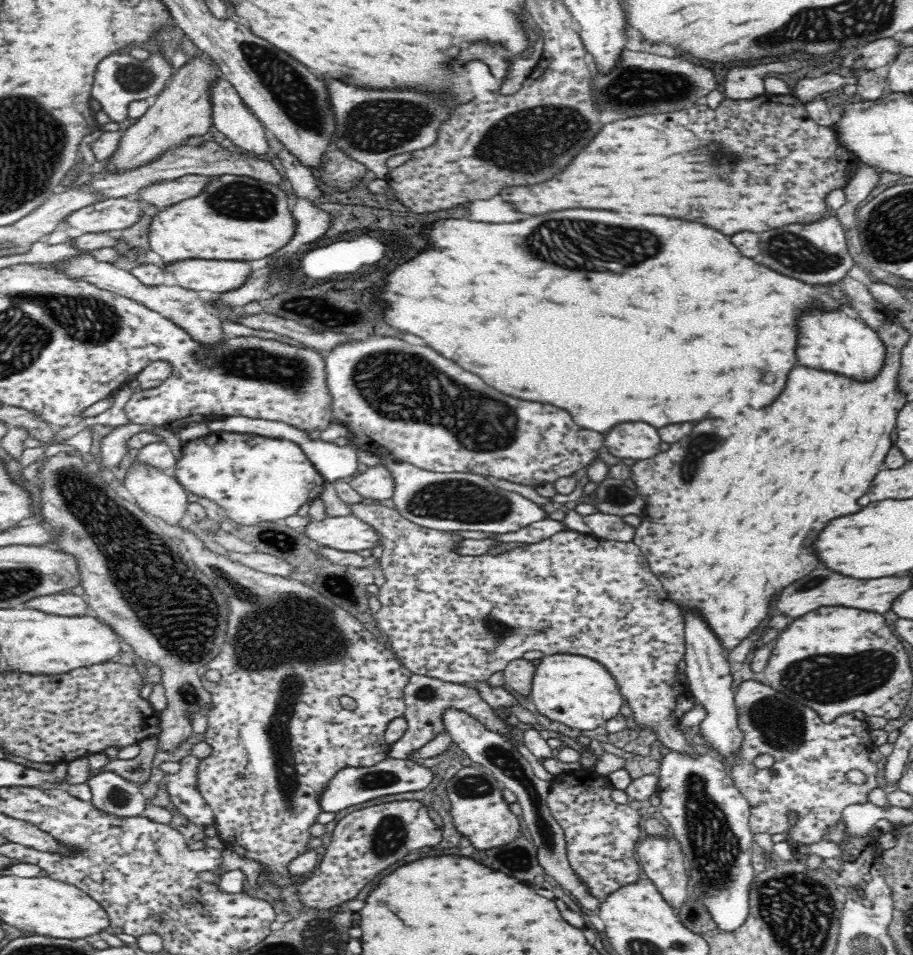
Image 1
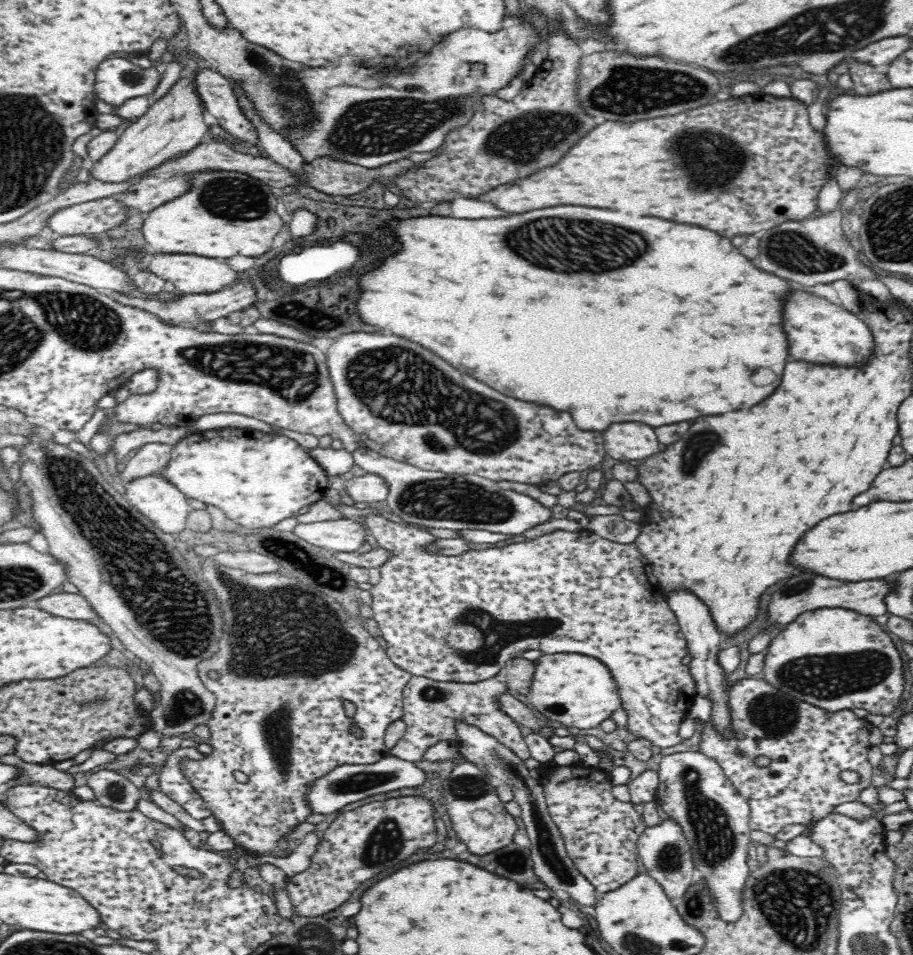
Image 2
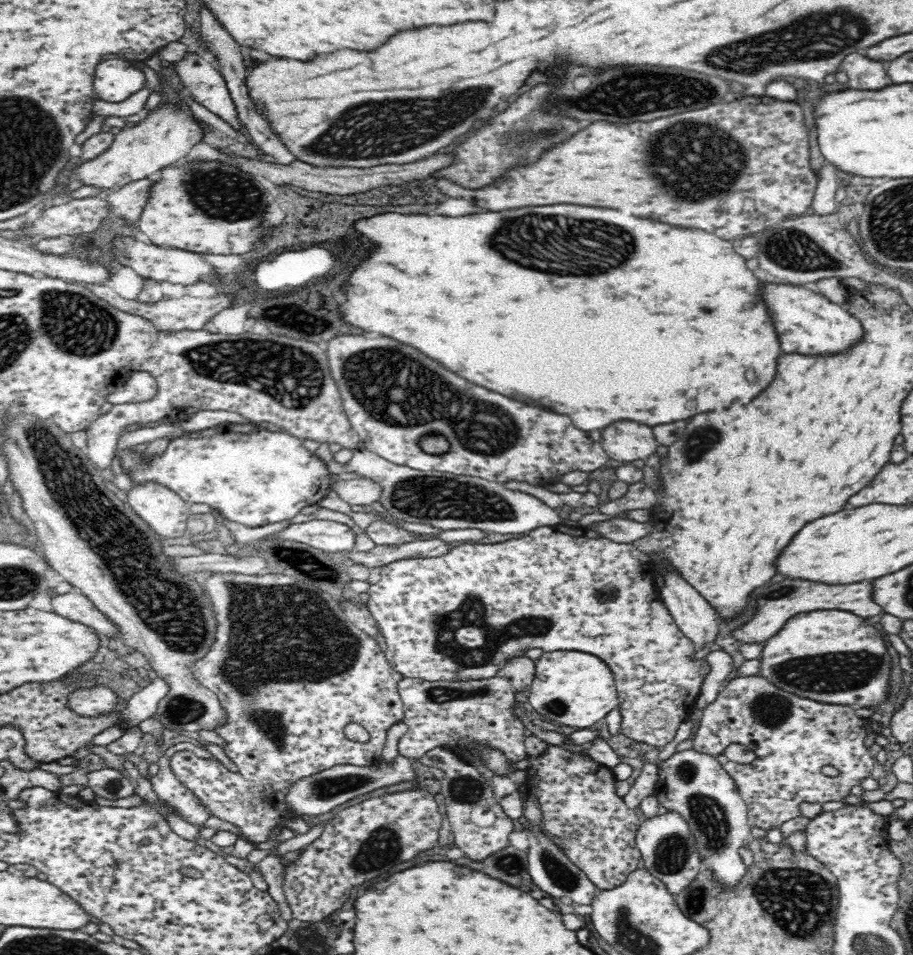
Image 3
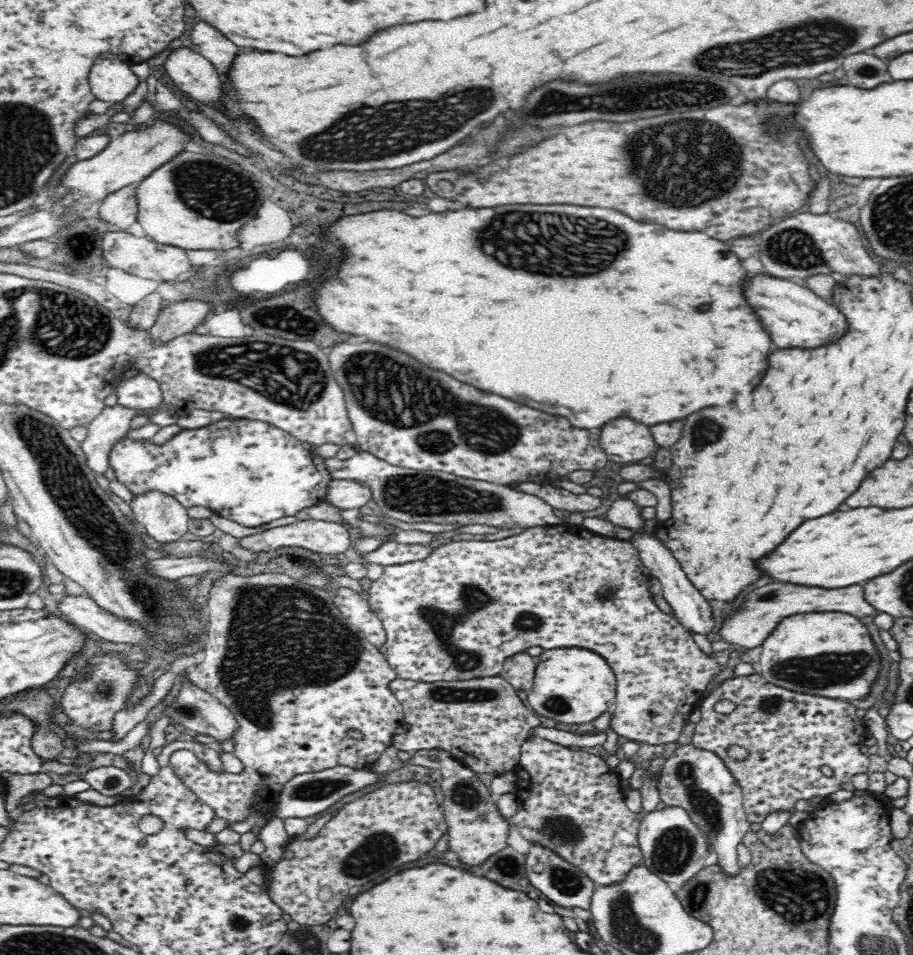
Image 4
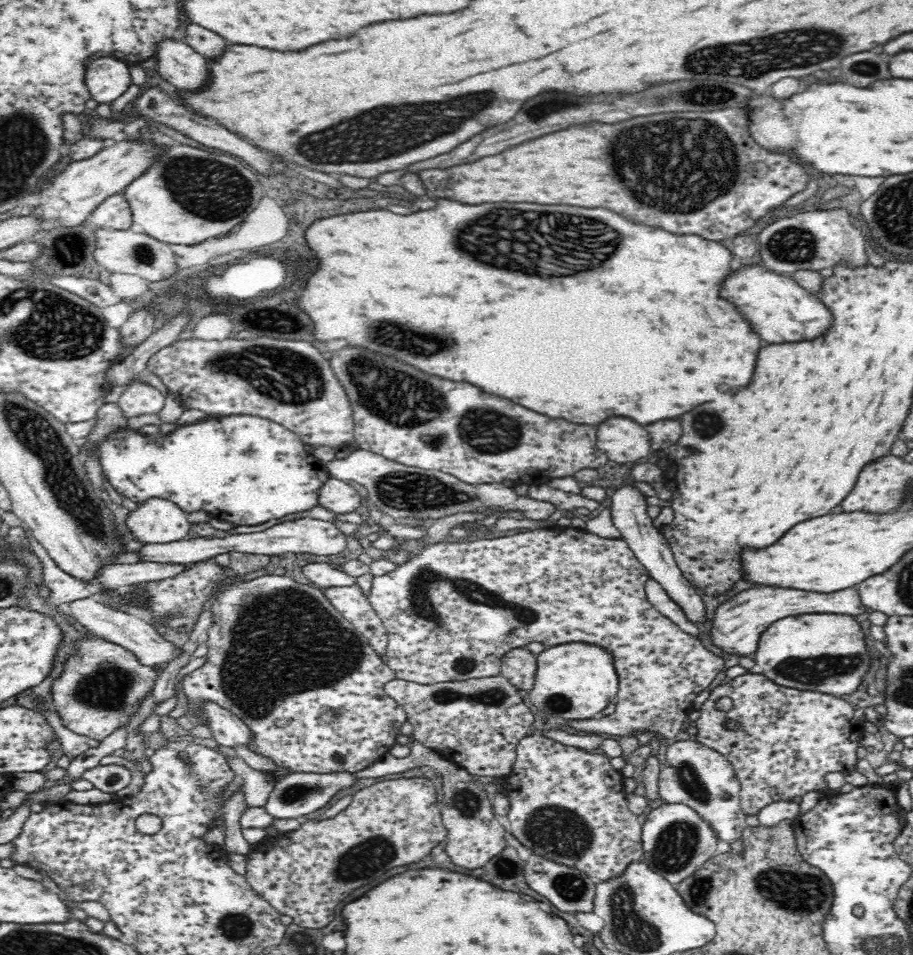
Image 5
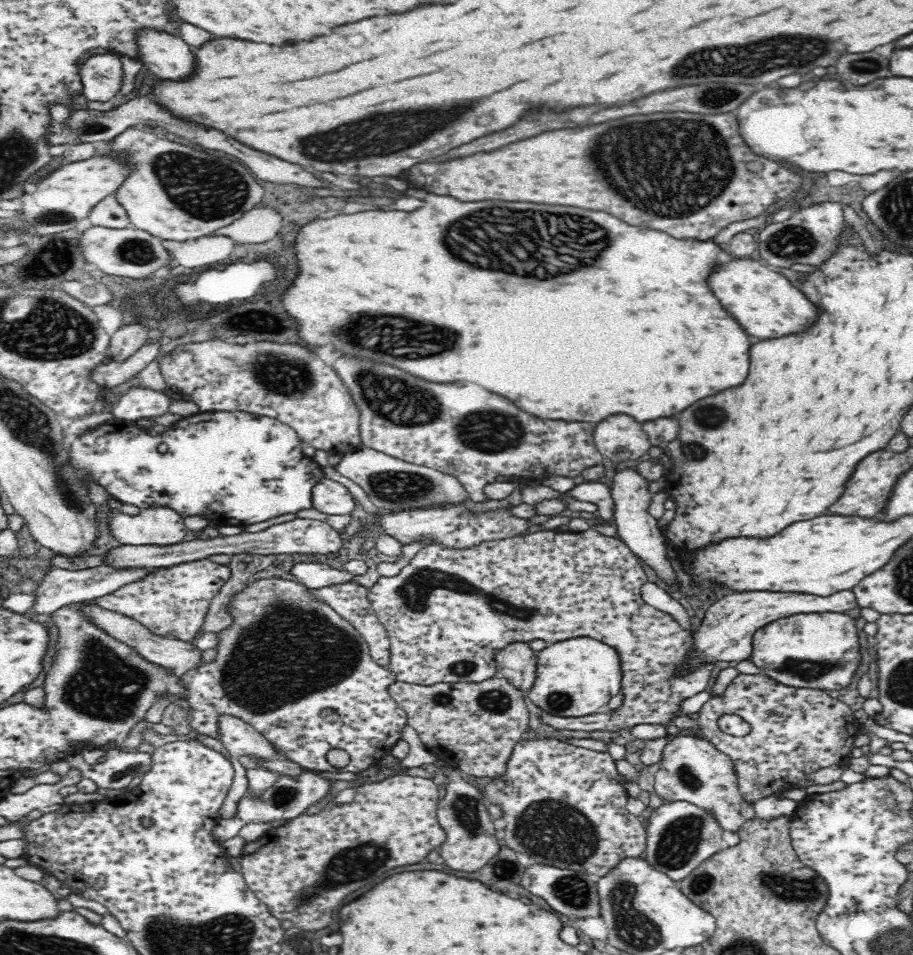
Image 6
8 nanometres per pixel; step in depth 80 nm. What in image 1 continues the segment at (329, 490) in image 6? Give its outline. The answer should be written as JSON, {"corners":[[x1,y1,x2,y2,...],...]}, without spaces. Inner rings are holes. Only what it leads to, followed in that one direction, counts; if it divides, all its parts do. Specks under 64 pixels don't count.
{"corners":[[384,467,369,468,347,480,362,498,371,498,374,502,392,498,394,492,394,481]]}

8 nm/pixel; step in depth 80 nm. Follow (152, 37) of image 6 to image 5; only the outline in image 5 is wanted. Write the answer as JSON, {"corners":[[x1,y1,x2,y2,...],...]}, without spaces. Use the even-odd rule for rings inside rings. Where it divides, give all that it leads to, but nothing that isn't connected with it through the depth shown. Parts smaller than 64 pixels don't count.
{"corners":[[162,38,156,44,156,68,151,74,184,90,198,90,208,82,208,64,188,43]]}

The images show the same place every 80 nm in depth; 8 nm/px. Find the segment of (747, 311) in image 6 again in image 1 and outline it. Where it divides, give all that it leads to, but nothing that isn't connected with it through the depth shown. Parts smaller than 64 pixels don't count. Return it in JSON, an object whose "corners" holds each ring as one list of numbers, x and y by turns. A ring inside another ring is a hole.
{"corners":[[810,310,800,316,796,358,810,368,828,368,854,380,874,378,884,364,885,347,879,334,866,323,846,316,842,310]]}

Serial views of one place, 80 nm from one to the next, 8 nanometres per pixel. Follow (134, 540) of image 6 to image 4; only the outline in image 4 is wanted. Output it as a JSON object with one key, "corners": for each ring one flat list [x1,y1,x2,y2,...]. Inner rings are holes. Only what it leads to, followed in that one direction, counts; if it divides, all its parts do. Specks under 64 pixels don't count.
{"corners":[[148,491,136,495,130,506,132,520,156,542,176,542,189,530,190,518,186,507,168,494]]}

